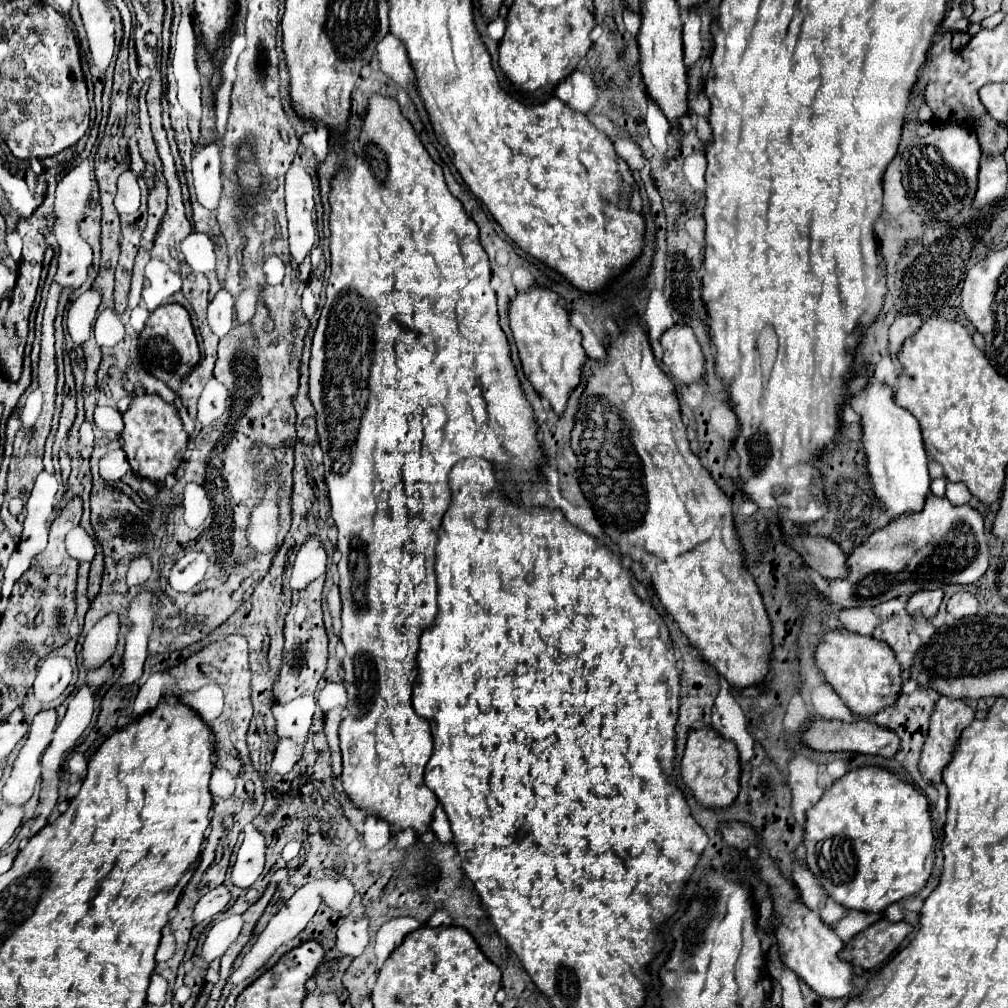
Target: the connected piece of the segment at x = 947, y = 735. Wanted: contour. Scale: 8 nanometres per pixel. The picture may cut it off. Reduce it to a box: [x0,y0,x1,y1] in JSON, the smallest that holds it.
[919,696,975,784]

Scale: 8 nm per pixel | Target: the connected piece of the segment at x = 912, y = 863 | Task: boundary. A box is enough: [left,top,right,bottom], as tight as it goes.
[803,766,933,912]

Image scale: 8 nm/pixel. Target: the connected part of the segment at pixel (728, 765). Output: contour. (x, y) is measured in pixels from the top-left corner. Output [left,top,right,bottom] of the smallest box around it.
[681,726,741,808]

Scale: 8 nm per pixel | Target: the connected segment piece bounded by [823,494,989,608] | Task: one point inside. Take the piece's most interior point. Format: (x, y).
(943, 544)

